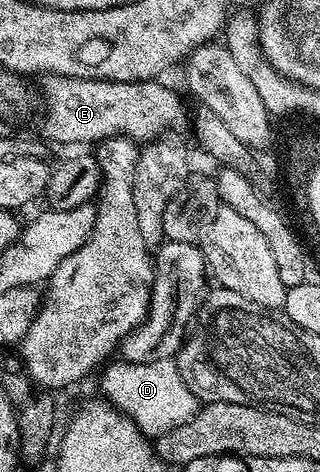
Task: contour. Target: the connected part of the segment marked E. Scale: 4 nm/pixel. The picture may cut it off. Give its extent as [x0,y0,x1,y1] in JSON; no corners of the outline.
[40,74,186,144]

